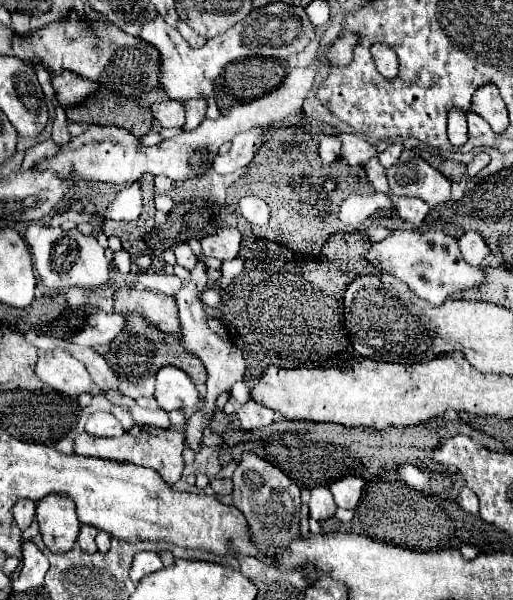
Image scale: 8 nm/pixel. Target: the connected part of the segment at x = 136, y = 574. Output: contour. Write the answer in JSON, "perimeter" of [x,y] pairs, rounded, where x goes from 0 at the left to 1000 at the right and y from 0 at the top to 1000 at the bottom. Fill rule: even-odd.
{"perimeter":[[[271,920],[263,930],[259,930],[259,940],[255,940],[255,950],[251,950],[251,963],[267,973],[275,963],[283,963],[290,953],[306,953],[314,950],[318,940],[310,933],[310,923],[306,920]]]}

